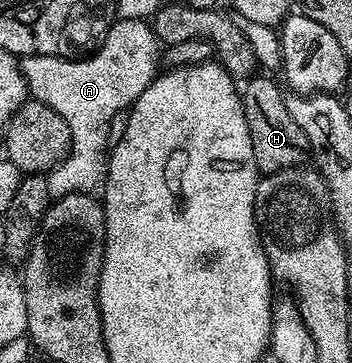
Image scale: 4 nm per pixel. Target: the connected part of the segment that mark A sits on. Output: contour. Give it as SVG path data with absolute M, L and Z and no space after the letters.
M116 19L107 31L103 45L95 49L86 58L64 58L61 56L25 56L21 60L23 77L27 83L27 91L34 99L49 105L61 118L65 118L65 126L69 126L71 149L65 159L50 172L46 173L49 194L53 198L68 196L74 192L94 193L104 183L109 159L106 139L109 135L109 122L117 111L130 109L131 103L143 93L157 75L155 67L161 64L161 45L155 36L154 27L146 19Z

